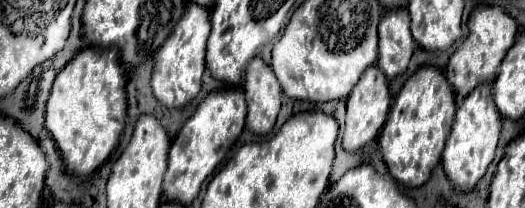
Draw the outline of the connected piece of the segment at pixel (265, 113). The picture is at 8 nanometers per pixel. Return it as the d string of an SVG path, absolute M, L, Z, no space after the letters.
M260 57L252 59L246 67L242 87L248 103L246 127L258 135L270 133L276 123L282 97L282 89L276 81L276 75L272 73L272 67Z

